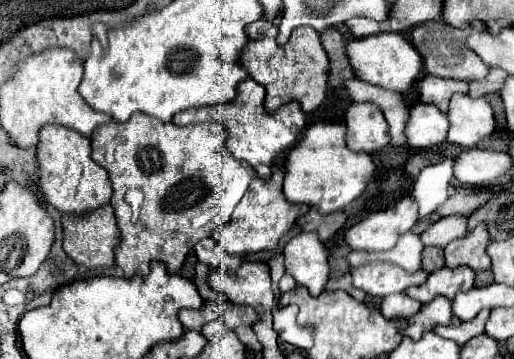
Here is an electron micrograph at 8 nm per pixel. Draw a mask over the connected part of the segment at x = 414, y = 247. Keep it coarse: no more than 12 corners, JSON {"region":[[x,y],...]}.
{"region":[[412,232],[398,238],[386,252],[354,250],[350,266],[394,262],[408,272],[418,272],[424,244]]}

